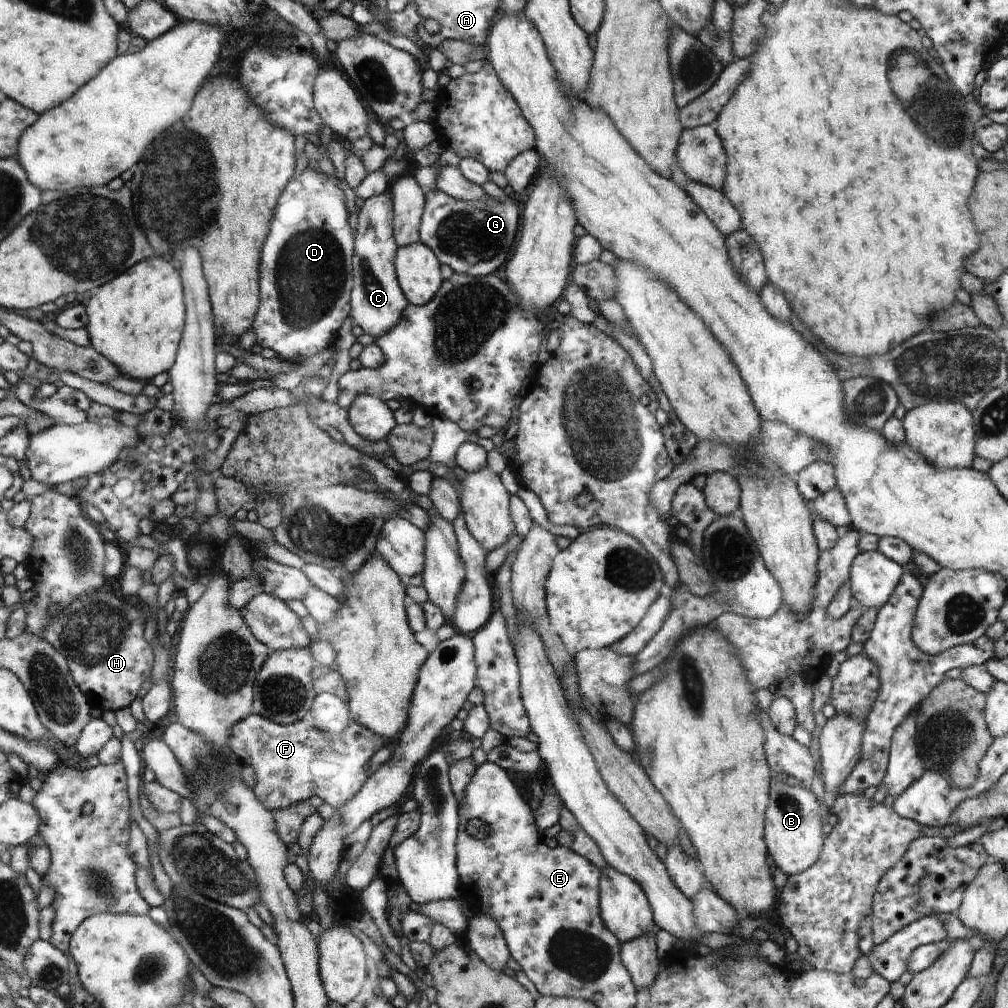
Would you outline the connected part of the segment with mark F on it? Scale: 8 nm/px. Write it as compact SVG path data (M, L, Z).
M253 714L245 721L238 722L231 730L228 742L230 750L240 758L241 763L252 766L254 770L254 794L265 804L269 810L288 809L292 805L308 801L313 796L320 797L324 803L333 809L344 806L352 801L368 781L370 774L370 760L387 742L378 734L374 734L370 728L357 724L350 719L348 728L342 732L342 740L328 742L322 732L318 732L308 720L301 720L292 725L280 725L271 722L262 715Z

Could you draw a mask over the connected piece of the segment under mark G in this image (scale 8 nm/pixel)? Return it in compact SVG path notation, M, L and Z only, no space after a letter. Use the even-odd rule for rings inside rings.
M438 189L426 192L425 217L421 222L421 243L428 246L430 250L456 274L472 275L473 277L484 277L496 272L510 256L512 246L516 242L516 232L520 224L520 210L512 200L496 199L487 195L486 200L457 200L452 195Z

